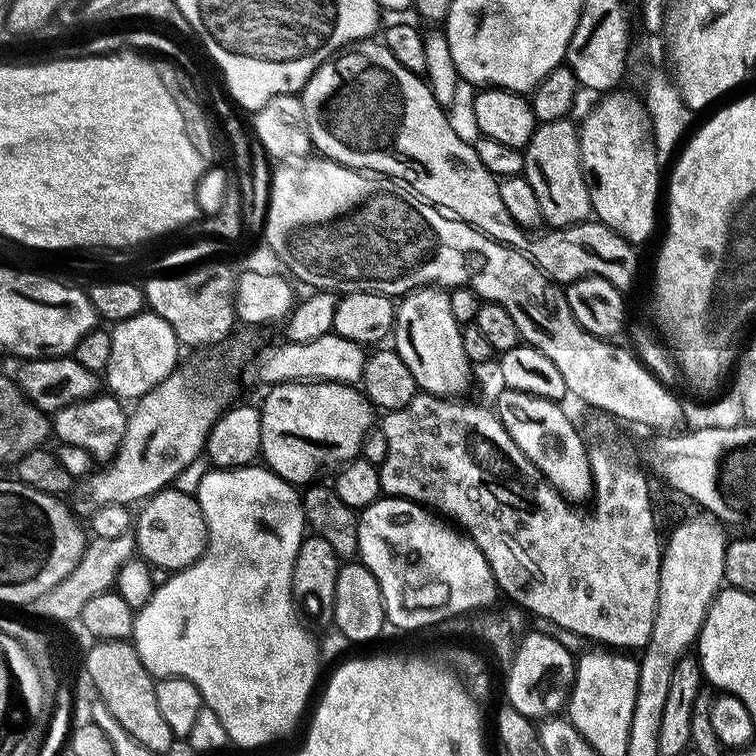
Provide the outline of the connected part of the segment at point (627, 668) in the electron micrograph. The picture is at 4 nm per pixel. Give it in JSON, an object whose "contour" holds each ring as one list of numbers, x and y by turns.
{"contour":[[616,650,596,651,600,652,588,652,576,660,576,681,566,705,566,716,594,750,599,750,600,744,625,744,628,748,640,666,628,657,631,655]]}

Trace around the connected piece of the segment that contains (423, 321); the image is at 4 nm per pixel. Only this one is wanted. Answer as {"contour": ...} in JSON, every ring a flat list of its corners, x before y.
{"contour":[[429,286,426,288,415,288,413,292,405,292,403,293,402,299,404,301,399,301,396,304,396,327,394,329,394,341,396,340,396,344,394,344,394,351,402,358,402,362,406,362,406,366,410,370,410,374,414,374,414,382,416,383,417,389,421,393,427,394,429,396,442,396,445,398,456,398,461,394,460,392,464,392,468,388,468,383,472,380,472,364,468,361,468,348,464,345,464,336,462,333,462,326,456,319,454,318,454,310,450,310,450,295,445,289,437,288,435,286]]}

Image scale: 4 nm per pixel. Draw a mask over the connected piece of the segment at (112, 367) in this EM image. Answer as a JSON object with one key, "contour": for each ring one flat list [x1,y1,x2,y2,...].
{"contour":[[145,310,134,314,134,318,119,320,111,325,110,331,110,362,104,367,102,380,106,388,108,384,107,391,121,401,142,399,177,371,176,359,180,356,182,345,174,330,170,330,170,322,166,322,166,318,158,318,158,314]]}

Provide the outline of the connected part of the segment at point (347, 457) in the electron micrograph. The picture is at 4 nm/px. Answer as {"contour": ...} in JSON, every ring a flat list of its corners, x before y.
{"contour":[[318,380,298,384,274,384,267,389,268,397,259,405,262,418,262,442,260,456,263,463,284,480,297,486,307,485,317,479,316,472,331,464,343,466,361,455,360,447,372,428,372,408,374,404,367,395,359,392,359,387,339,384,333,380]]}

